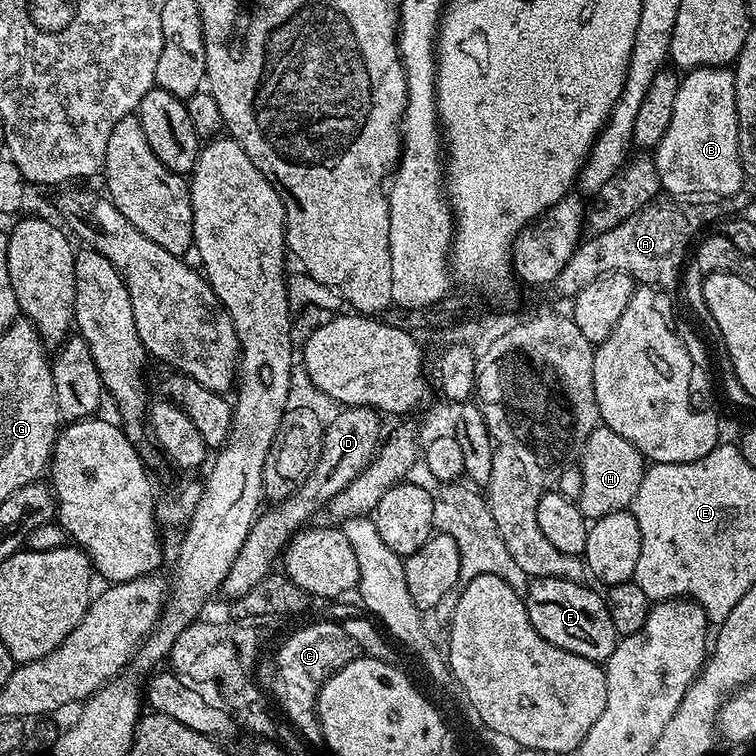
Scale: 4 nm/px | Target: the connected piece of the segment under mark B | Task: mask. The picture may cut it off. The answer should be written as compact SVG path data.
M728 66L693 68L683 73L666 138L654 149L660 187L669 197L723 198L745 187L738 154L735 81L735 71Z

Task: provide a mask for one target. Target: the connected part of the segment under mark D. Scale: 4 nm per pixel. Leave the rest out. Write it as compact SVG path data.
M364 405L348 406L340 410L332 420L325 425L323 436L323 452L315 470L311 472L300 490L296 491L290 498L277 501L274 505L267 507L257 516L250 534L247 535L239 551L238 558L230 568L230 573L224 579L223 593L228 594L229 599L242 597L247 591L268 576L272 571L272 561L277 561L285 546L302 527L305 527L314 514L320 513L327 507L338 493L346 488L365 471L371 464L373 457L379 451L382 442L382 430L380 426L381 417L372 408Z

